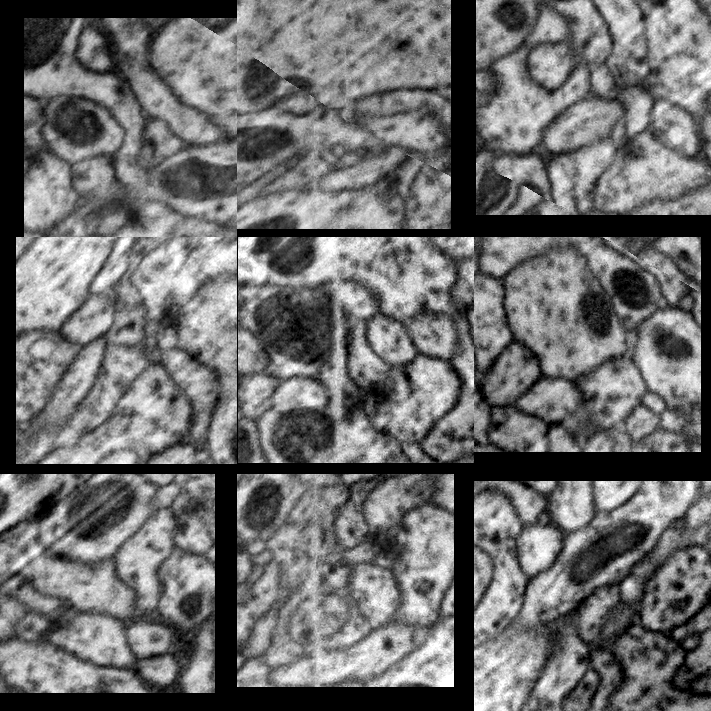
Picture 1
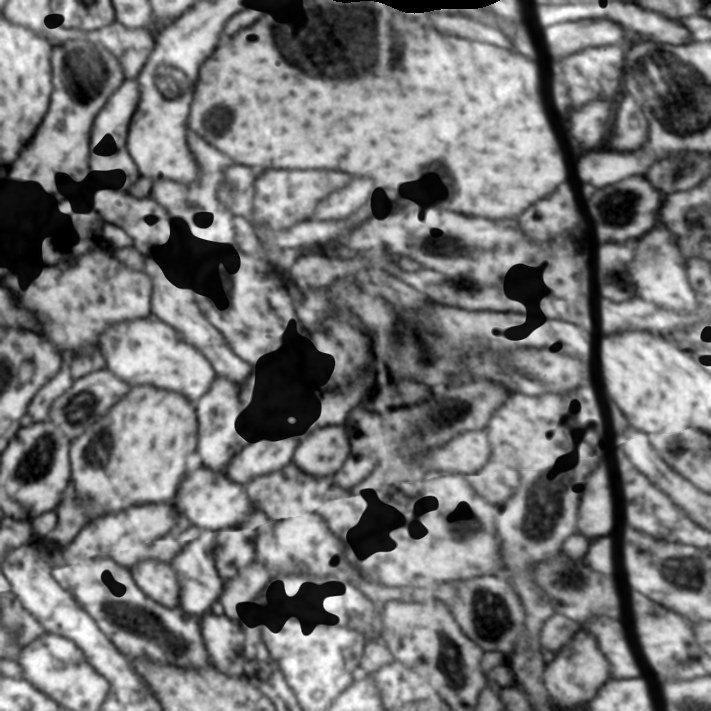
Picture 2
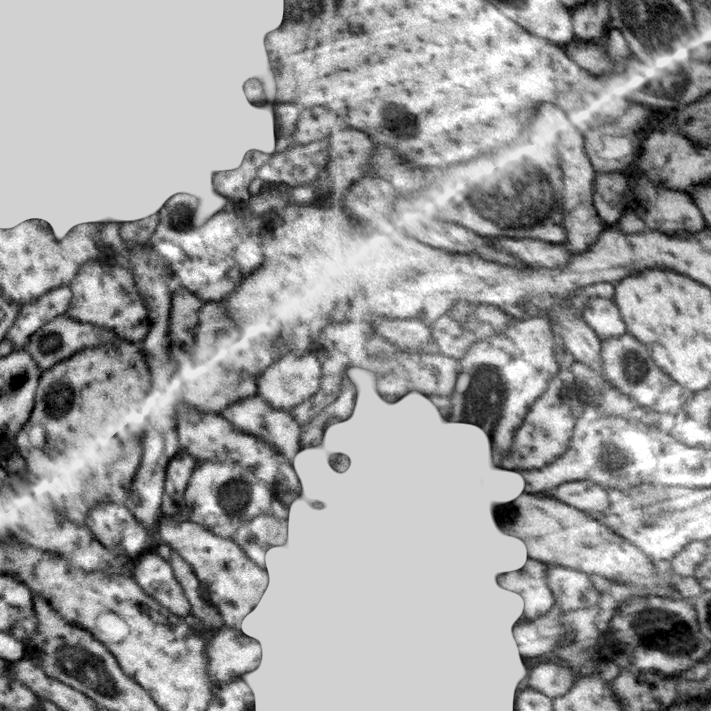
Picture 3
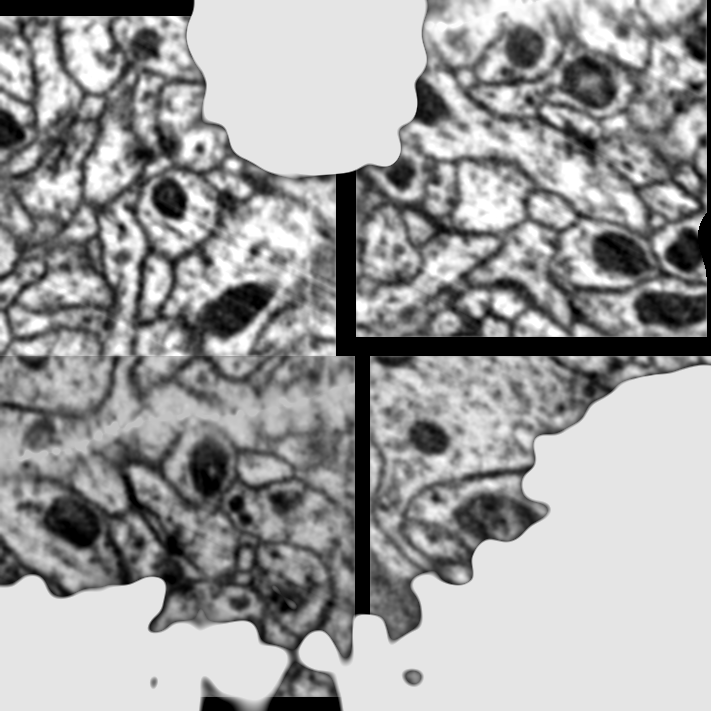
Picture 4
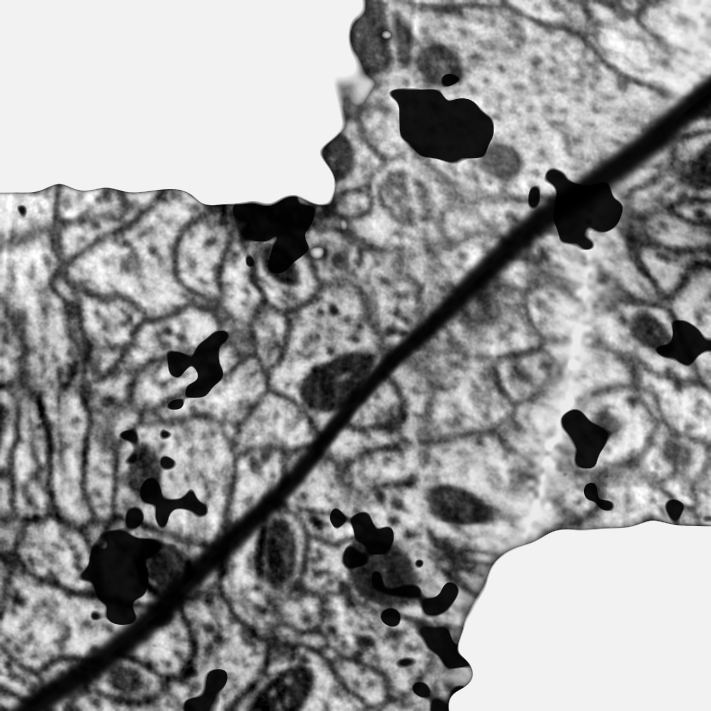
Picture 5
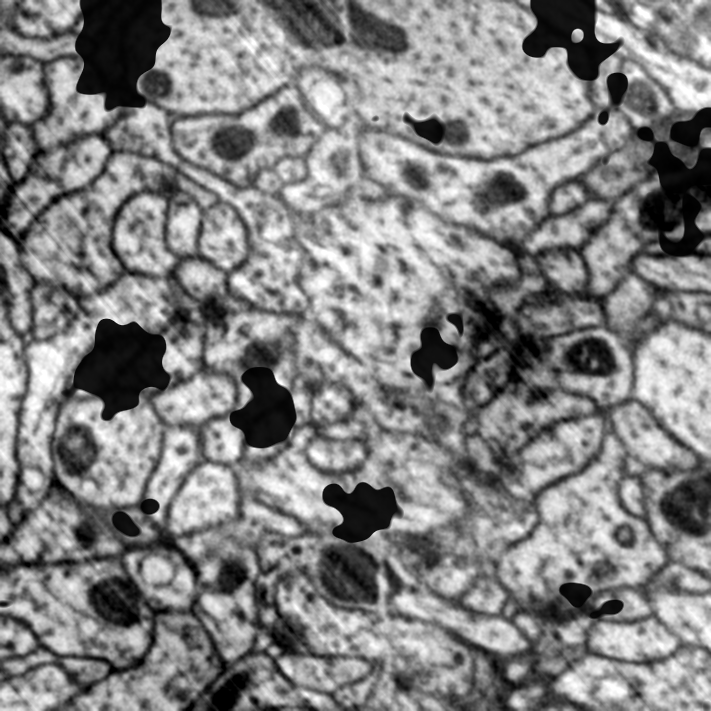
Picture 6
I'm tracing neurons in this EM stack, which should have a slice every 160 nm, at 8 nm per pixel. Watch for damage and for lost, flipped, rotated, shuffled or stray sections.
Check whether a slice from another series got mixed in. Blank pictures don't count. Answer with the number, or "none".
none

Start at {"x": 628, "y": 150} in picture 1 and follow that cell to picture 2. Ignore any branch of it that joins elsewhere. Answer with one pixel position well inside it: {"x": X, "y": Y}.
{"x": 73, "y": 302}

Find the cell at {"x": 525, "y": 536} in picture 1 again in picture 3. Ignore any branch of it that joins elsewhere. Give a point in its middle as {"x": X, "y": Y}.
{"x": 154, "y": 577}

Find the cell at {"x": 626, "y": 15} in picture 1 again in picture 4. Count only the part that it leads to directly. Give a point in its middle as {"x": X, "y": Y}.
{"x": 57, "y": 97}

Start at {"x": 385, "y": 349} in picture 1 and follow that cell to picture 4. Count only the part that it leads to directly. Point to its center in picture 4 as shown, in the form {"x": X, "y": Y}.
{"x": 236, "y": 356}

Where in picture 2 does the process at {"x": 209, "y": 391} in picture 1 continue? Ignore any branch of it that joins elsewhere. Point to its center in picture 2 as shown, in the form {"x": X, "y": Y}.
{"x": 600, "y": 517}

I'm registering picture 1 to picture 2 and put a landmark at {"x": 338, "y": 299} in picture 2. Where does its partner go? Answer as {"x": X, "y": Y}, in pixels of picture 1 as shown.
{"x": 353, "y": 199}

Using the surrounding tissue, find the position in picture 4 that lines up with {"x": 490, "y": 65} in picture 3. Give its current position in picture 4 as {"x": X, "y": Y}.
{"x": 508, "y": 382}

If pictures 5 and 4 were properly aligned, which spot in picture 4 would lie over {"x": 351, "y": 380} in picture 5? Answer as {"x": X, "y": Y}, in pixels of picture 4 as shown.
{"x": 229, "y": 323}

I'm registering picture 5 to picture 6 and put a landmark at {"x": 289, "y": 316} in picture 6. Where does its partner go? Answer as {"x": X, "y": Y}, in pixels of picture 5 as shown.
{"x": 354, "y": 352}

